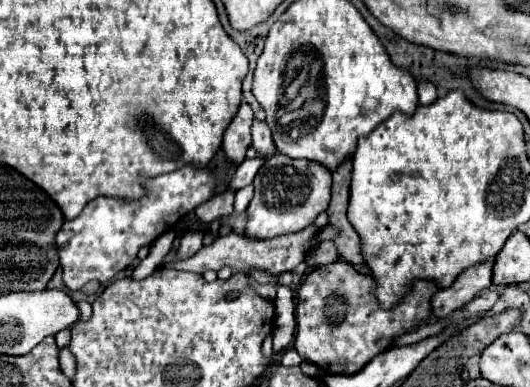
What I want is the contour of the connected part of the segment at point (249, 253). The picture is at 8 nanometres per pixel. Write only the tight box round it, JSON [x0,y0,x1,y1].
[164,225,316,275]

